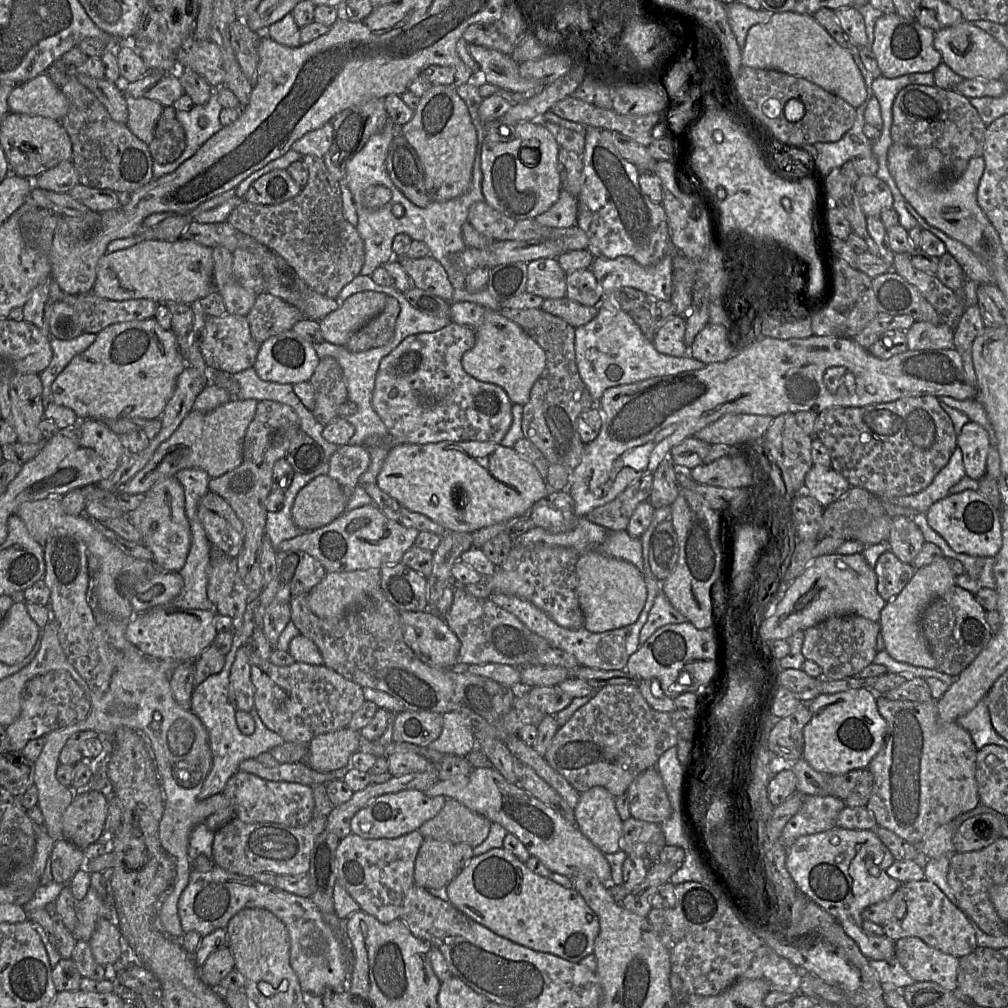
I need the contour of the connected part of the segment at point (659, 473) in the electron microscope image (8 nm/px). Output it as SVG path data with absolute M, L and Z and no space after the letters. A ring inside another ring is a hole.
M669 455L653 473L653 485L648 502L654 509L671 506L678 496L677 467Z

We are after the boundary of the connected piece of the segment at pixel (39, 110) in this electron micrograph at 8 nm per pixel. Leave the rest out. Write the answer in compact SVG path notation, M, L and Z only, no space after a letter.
M47 73L16 85L8 96L9 111L61 121L70 102Z

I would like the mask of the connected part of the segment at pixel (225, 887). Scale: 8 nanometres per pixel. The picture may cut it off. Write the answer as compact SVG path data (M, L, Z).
M215 866L208 872L191 870L189 882L178 900L184 933L196 931L202 937L216 929L225 929L229 920L245 908L266 909L284 923L290 941L290 964L303 995L323 996L327 988L343 991L347 987L349 964L346 949L310 897L301 897Z

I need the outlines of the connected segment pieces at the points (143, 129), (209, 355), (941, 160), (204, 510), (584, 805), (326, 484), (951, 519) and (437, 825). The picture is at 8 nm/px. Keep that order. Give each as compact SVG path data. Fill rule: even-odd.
M125 95L128 107L126 125L131 132L146 144L154 138L157 121L164 106L148 98L135 98Z
M226 313L222 316L207 317L200 348L209 368L235 374L253 368L260 344L252 338L246 316Z
M908 85L898 92L892 105L893 143L916 149L929 172L929 178L934 178L934 182L941 186L960 177L973 157L983 155L986 127L969 98L954 89ZM941 173L942 180L936 177Z
M208 492L198 503L198 518L212 546L236 558L244 542L244 527L229 503Z
M594 786L580 794L574 810L574 824L604 854L621 850L623 823L616 809L616 798L606 788Z
M319 475L296 495L291 509L292 520L298 528L314 531L345 513L347 501L336 480Z
M965 490L937 501L926 511L929 526L957 553L995 557L1002 547L1001 513L975 490Z
M447 798L441 811L418 831L425 839L447 841L454 845L467 843L474 848L487 838L492 824L459 801Z

